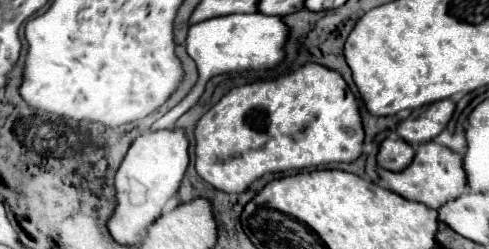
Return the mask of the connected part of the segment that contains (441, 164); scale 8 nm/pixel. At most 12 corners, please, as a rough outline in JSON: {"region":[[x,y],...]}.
{"region":[[420,144],[388,188],[430,208],[468,192],[462,154]]}

